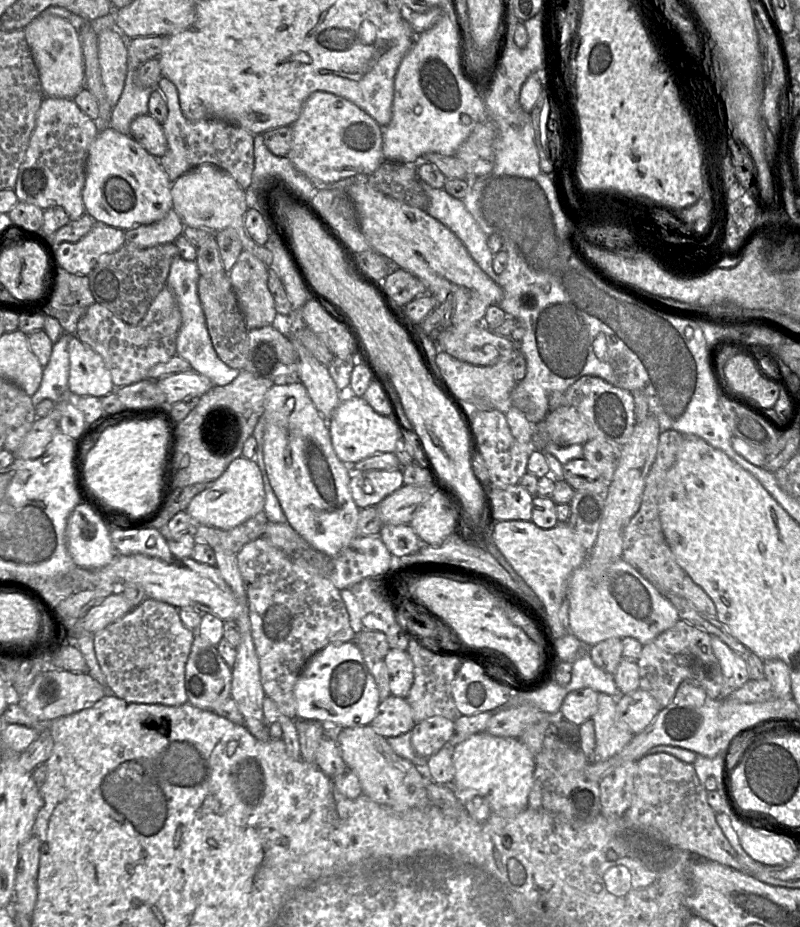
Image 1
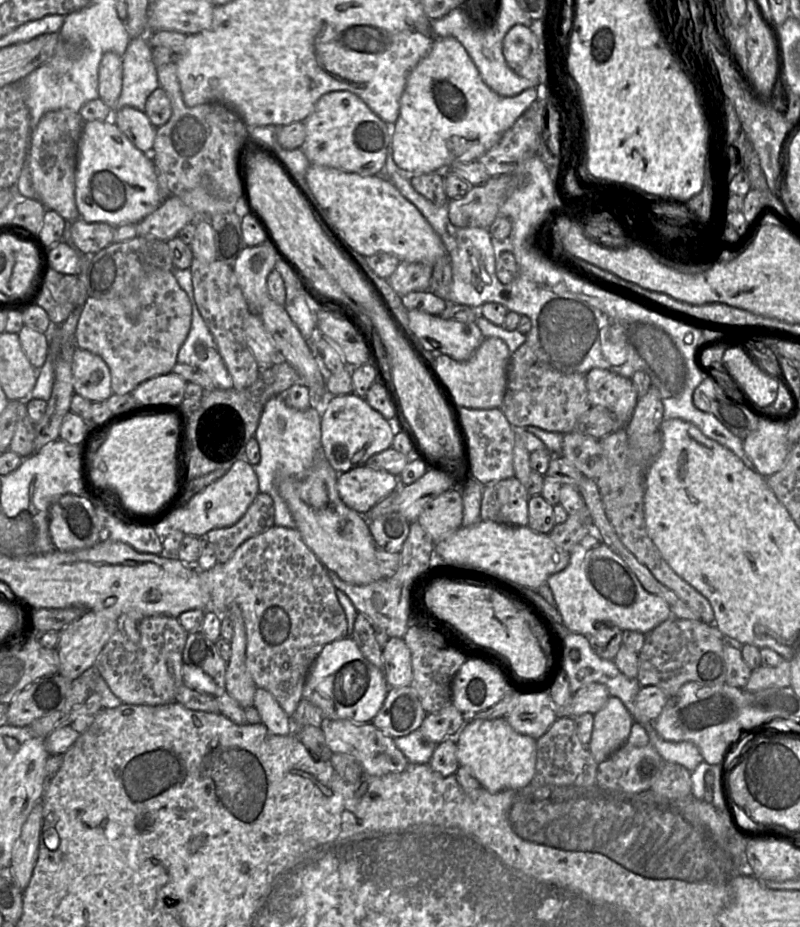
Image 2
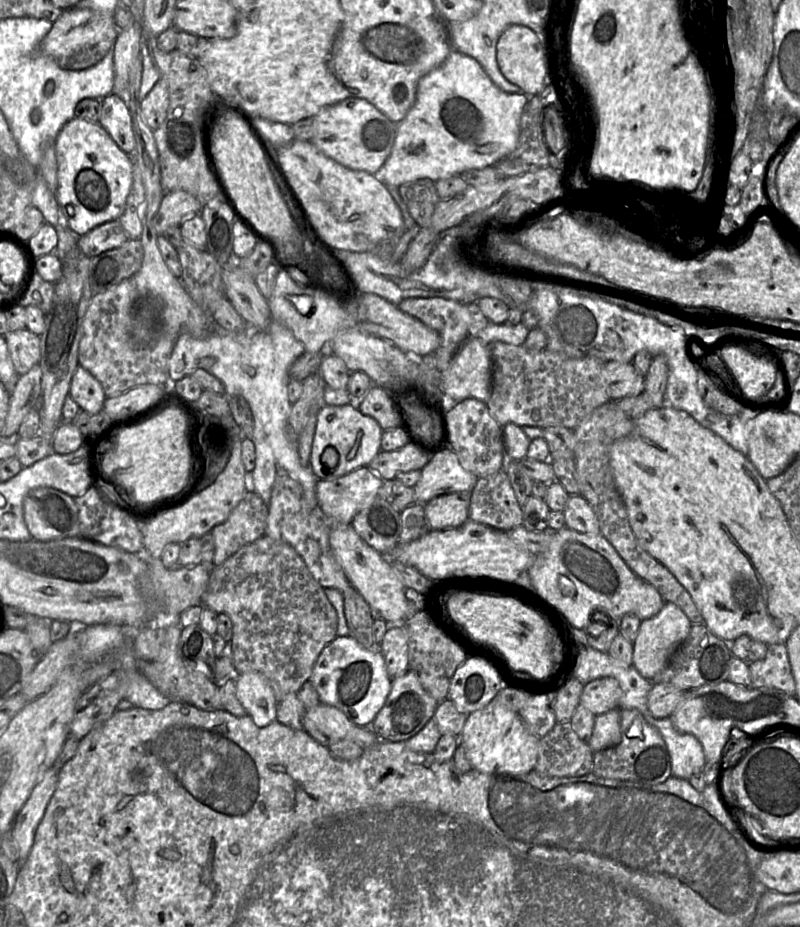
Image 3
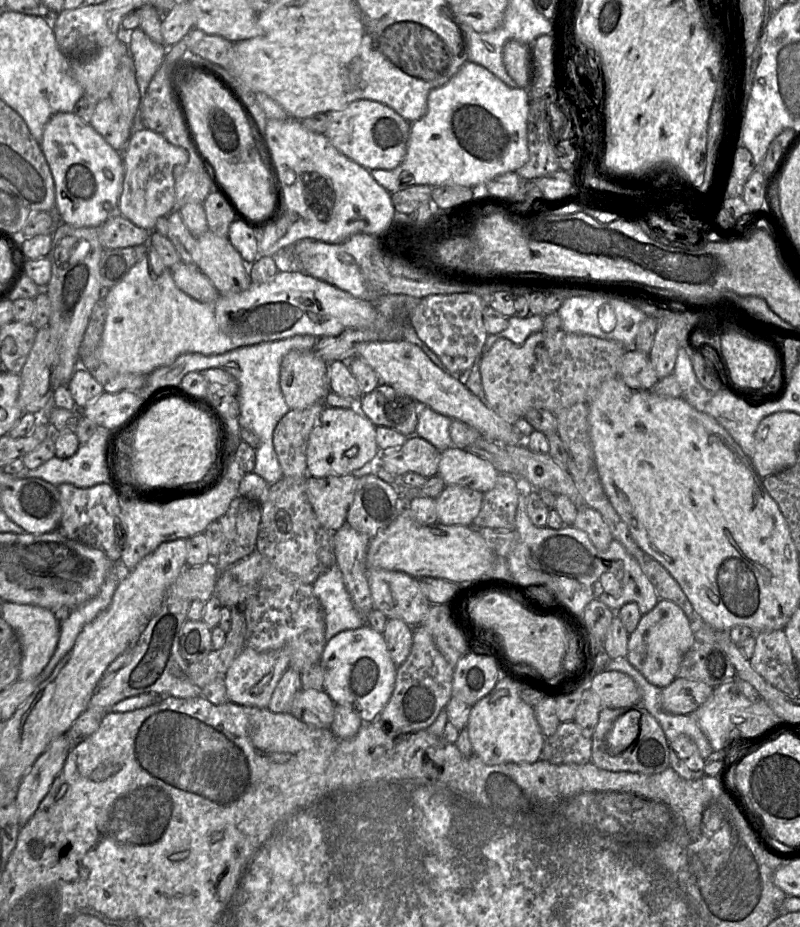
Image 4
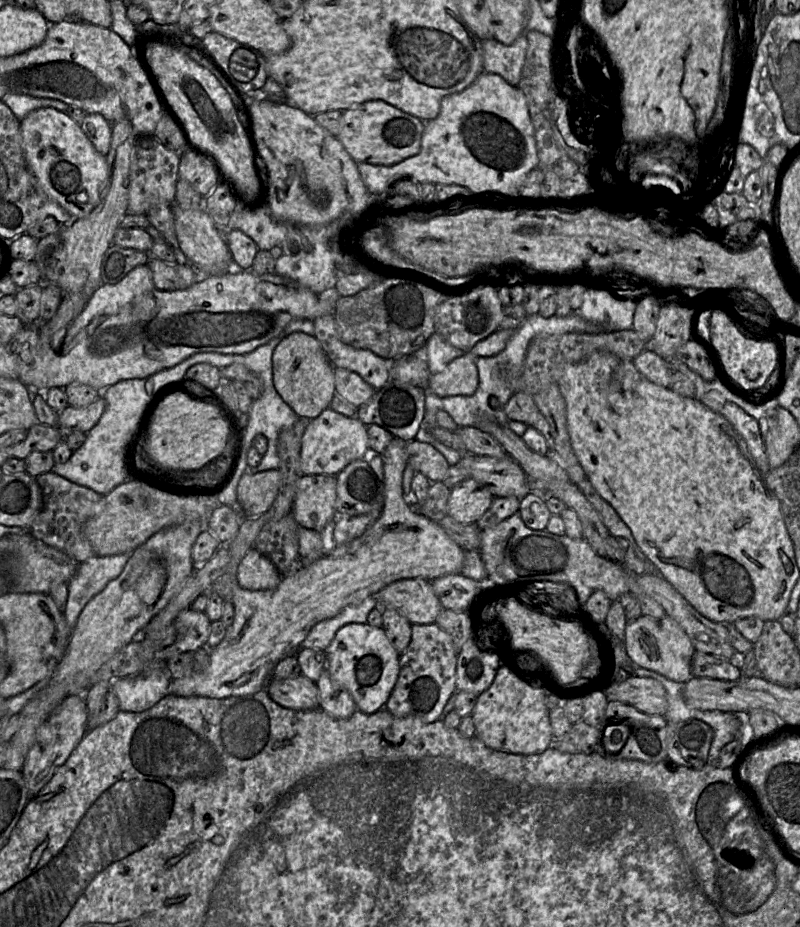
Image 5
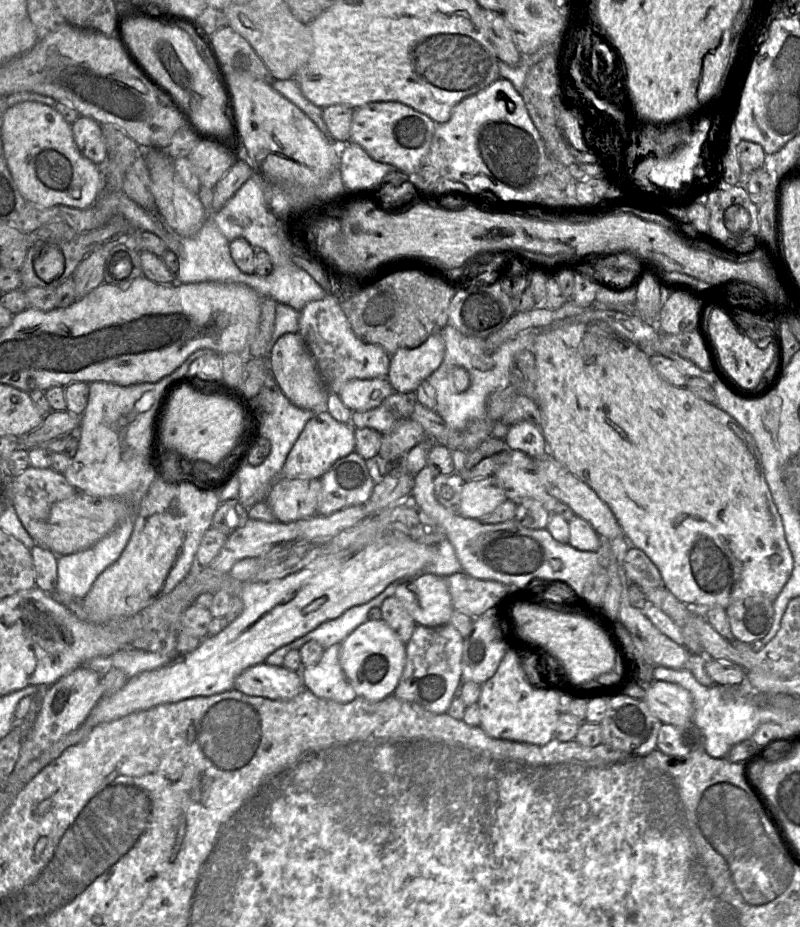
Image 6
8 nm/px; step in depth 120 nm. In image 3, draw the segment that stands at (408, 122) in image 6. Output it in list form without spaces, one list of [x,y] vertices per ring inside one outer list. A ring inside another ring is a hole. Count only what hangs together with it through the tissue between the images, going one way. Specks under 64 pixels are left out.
[[[350,97],[339,101],[333,105],[324,107],[313,118],[315,121],[315,136],[311,142],[320,151],[346,168],[366,171],[371,174],[375,174],[383,167],[391,153],[397,134],[397,124],[363,98]]]

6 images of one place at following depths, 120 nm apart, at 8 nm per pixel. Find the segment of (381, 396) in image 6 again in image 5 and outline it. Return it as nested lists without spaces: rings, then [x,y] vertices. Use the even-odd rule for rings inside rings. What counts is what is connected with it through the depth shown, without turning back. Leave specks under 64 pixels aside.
[[[343,368],[334,369],[335,392],[356,409],[366,404],[376,390],[357,373]]]

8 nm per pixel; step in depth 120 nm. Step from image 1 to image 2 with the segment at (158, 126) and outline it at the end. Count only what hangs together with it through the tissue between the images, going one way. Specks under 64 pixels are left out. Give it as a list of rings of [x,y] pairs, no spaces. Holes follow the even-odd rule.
[[[125,106],[115,112],[114,123],[139,150],[151,155],[156,127],[144,111]]]

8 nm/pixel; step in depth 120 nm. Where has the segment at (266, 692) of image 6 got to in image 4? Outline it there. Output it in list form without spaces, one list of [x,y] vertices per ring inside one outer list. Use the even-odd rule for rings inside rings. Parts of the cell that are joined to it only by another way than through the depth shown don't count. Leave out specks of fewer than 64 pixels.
[[[301,689],[295,696],[289,713],[310,726],[330,729],[334,708],[335,703],[323,689]]]

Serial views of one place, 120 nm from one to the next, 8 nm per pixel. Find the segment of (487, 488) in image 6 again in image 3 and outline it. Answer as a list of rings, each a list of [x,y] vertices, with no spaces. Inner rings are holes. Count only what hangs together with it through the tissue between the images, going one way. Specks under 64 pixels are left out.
[[[470,492],[437,496],[424,504],[430,529],[444,530],[461,526],[469,519]]]

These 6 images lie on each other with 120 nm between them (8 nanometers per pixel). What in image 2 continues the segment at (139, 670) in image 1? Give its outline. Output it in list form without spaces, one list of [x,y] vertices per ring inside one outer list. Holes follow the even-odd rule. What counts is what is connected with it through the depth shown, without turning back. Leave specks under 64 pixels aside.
[[[145,617],[140,623],[139,643],[129,642],[117,630],[100,652],[95,668],[122,703],[149,706],[171,703],[183,685],[182,653],[187,636],[178,618]]]

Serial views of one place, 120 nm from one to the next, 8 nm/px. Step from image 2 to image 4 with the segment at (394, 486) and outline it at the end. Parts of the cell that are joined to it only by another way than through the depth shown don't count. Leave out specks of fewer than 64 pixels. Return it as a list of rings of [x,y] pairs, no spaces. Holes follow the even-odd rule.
[[[359,474],[316,478],[306,475],[308,500],[316,518],[328,531],[335,532],[346,524]]]

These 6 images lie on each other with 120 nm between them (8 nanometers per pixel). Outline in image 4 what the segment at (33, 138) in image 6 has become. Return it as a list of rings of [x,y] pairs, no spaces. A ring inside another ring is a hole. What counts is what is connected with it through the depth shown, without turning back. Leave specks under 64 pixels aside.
[[[72,112],[56,113],[46,123],[39,145],[52,173],[56,210],[63,222],[74,227],[95,227],[119,213],[119,198],[125,173],[123,155],[112,148],[90,123],[84,122]]]

